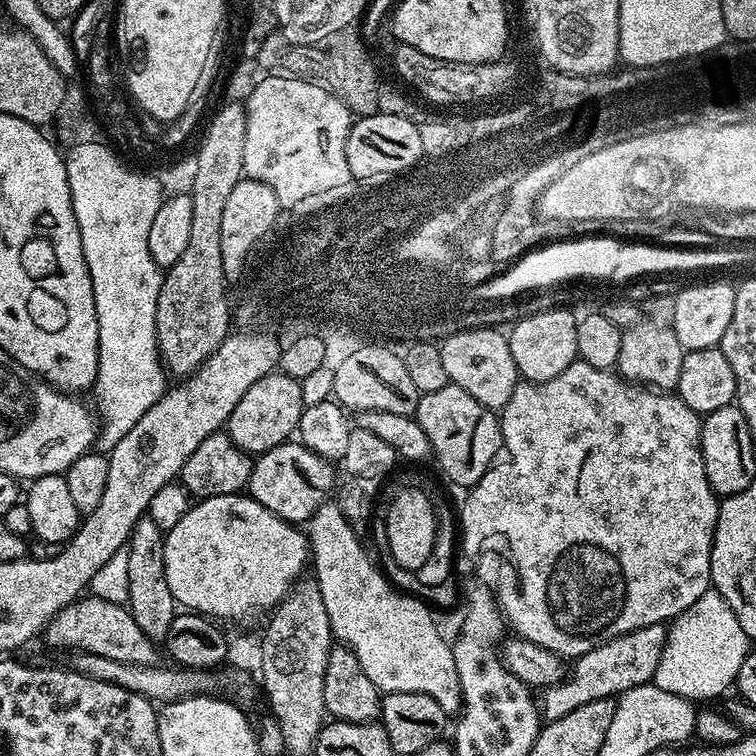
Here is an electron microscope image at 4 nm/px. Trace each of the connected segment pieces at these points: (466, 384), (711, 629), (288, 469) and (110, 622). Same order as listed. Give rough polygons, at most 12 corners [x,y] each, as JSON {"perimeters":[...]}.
{"perimeters":[[[454,332],[439,349],[451,383],[493,410],[518,373],[507,335]],[[709,590],[667,625],[651,683],[693,702],[735,685],[748,635]],[[305,444],[255,457],[246,492],[300,526],[329,499],[332,468]],[[88,594],[42,632],[54,648],[155,668],[157,641],[125,605]]]}

